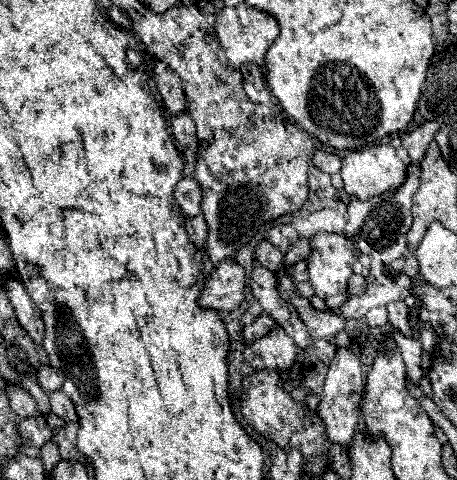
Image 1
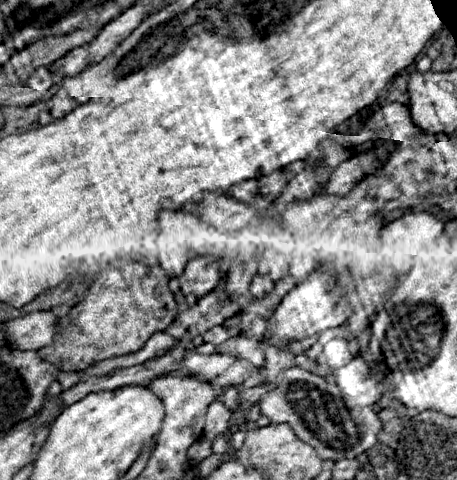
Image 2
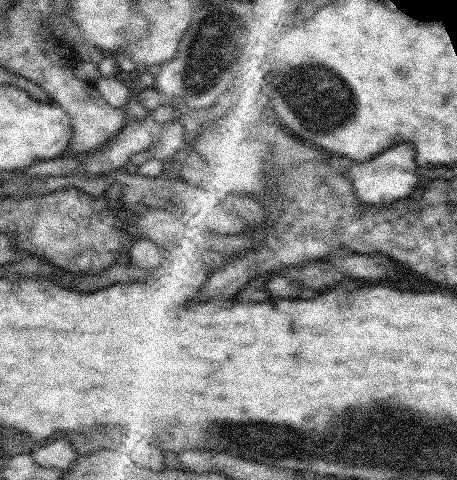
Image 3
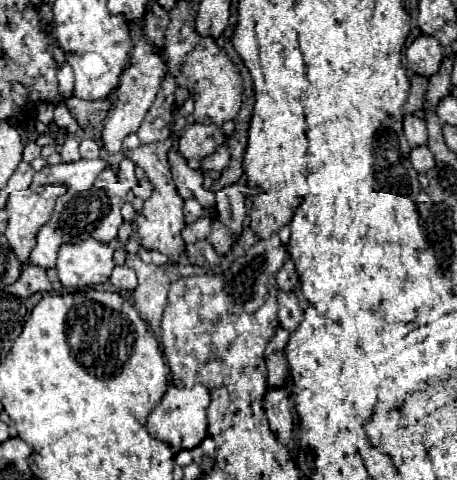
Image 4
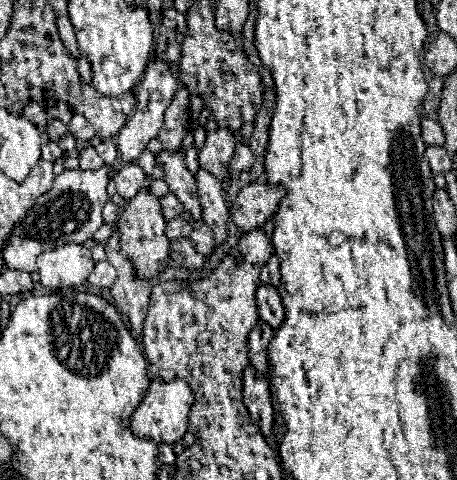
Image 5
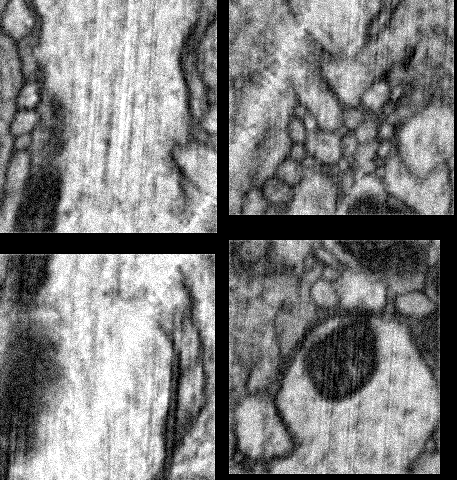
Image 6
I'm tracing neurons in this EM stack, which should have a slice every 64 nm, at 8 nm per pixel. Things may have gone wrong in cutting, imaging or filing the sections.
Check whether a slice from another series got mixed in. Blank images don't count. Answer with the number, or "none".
none

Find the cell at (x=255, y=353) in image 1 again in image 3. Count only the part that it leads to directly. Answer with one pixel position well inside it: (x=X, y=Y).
(x=161, y=226)

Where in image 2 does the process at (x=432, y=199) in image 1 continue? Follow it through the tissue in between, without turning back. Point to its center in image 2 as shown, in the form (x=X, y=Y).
(x=288, y=462)

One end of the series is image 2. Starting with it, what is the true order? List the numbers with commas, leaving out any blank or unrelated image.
2, 3, 6, 5, 4, 1

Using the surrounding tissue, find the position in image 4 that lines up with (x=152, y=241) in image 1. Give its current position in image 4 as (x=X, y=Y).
(x=330, y=276)

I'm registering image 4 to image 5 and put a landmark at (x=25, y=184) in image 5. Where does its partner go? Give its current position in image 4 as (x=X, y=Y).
(x=6, y=182)

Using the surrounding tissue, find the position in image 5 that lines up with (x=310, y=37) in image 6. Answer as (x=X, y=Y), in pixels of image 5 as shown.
(x=143, y=73)

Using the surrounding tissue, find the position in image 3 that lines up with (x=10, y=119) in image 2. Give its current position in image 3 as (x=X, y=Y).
(x=78, y=443)

